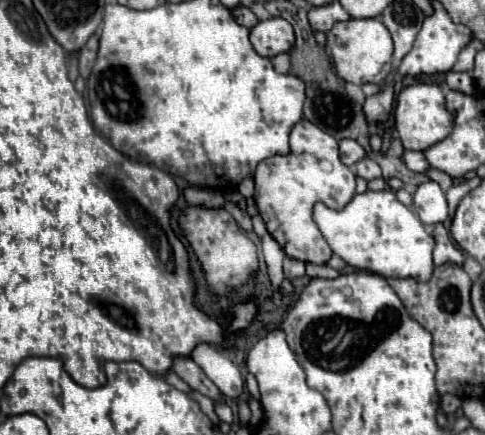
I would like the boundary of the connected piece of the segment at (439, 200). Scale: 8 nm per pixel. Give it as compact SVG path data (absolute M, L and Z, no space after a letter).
M428 180L418 186L414 194L414 210L424 224L440 224L448 218L446 196L434 180Z

